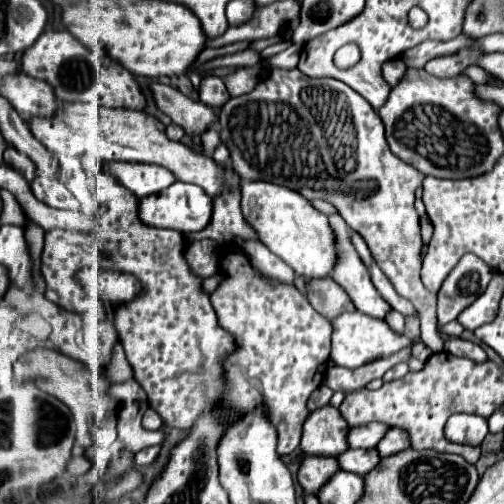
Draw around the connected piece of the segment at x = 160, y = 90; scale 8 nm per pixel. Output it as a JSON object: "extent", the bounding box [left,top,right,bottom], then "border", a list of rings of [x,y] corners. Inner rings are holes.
{"extent":[149,83,215,135],"border":[[[151,83],[149,93],[155,105],[159,107],[159,111],[169,115],[173,123],[181,125],[187,135],[193,135],[193,133],[201,135],[215,121],[211,107],[207,107],[201,101],[193,101],[185,97],[181,91],[173,89],[171,85]]]}

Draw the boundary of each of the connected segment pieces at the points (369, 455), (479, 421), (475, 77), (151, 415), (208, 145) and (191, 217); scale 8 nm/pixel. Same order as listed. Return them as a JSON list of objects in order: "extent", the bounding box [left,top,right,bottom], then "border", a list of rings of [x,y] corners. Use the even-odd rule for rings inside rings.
[{"extent":[337,449,381,475],"border":[[[347,449],[347,453],[337,459],[343,471],[351,471],[357,475],[367,475],[381,461],[377,449]]]},{"extent":[445,413,487,445],"border":[[[455,413],[445,425],[445,437],[453,443],[481,445],[487,433],[487,417],[475,413]]]},{"extent":[461,65,487,83],"border":[[[475,65],[467,67],[465,71],[461,71],[461,75],[471,77],[471,81],[473,81],[473,83],[487,83],[487,71],[485,71],[485,69],[481,69],[481,67],[475,67]]]},{"extent":[143,409,161,429],"border":[[[147,409],[145,415],[143,415],[143,429],[161,429],[161,417],[153,411],[153,409]]]},{"extent":[201,129,219,155],"border":[[[207,129],[207,131],[201,135],[201,141],[203,141],[205,155],[213,155],[215,145],[219,145],[219,133],[213,131],[213,129]]]},{"extent":[139,181,213,233],"border":[[[175,181],[171,189],[165,189],[163,193],[143,197],[139,201],[139,217],[143,223],[153,227],[175,229],[179,233],[195,233],[195,231],[203,231],[211,223],[213,201],[211,197],[207,197],[207,193],[203,193],[203,189],[199,189],[199,185]]]}]

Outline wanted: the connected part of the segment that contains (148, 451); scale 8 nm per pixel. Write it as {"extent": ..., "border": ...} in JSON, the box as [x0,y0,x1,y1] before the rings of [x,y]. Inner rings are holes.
{"extent":[135,445,161,467],"border":[[[159,445],[141,449],[141,451],[135,455],[135,463],[137,463],[139,467],[149,467],[149,465],[153,465],[153,463],[157,461],[157,457],[159,457],[159,451],[161,451],[161,447],[159,447]]]}

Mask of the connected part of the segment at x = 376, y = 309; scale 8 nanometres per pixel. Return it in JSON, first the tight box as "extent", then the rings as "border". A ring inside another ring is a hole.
{"extent":[329,215,391,319],"border":[[[329,215],[329,225],[335,235],[335,249],[337,249],[337,261],[335,269],[331,271],[331,277],[347,291],[355,307],[371,317],[383,319],[385,313],[391,309],[377,289],[371,283],[369,269],[361,261],[359,253],[355,251],[351,237],[349,237],[349,227],[343,221],[341,215]]]}

